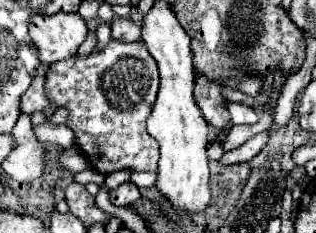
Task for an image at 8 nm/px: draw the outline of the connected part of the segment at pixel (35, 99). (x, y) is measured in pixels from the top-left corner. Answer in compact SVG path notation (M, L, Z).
M40 64L40 66L38 66L38 72L36 72L32 84L30 84L30 88L22 94L22 102L20 102L20 112L22 112L22 114L28 114L28 116L30 116L30 114L34 114L36 110L44 112L46 108L52 106L50 98L46 96L46 88L44 88L48 68L50 68L48 64Z

